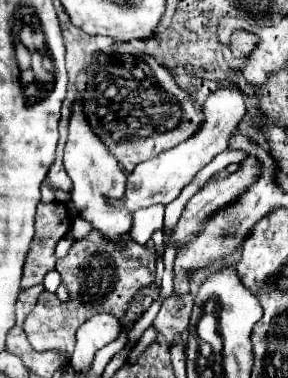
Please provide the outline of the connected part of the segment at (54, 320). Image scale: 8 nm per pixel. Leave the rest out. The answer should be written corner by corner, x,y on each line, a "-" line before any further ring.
96,231
80,241
74,241
68,255
56,261
56,271
62,275
62,283
68,287
70,299
64,303
56,297
56,293
40,293
38,305
24,321
24,331
30,345
36,351
58,351
70,359
76,343
76,329
96,313
110,313
116,319
122,319
134,295
142,287
154,283
154,269
156,251
142,247
132,239
128,239
128,249
116,249
112,241
104,241
104,237
100,237

